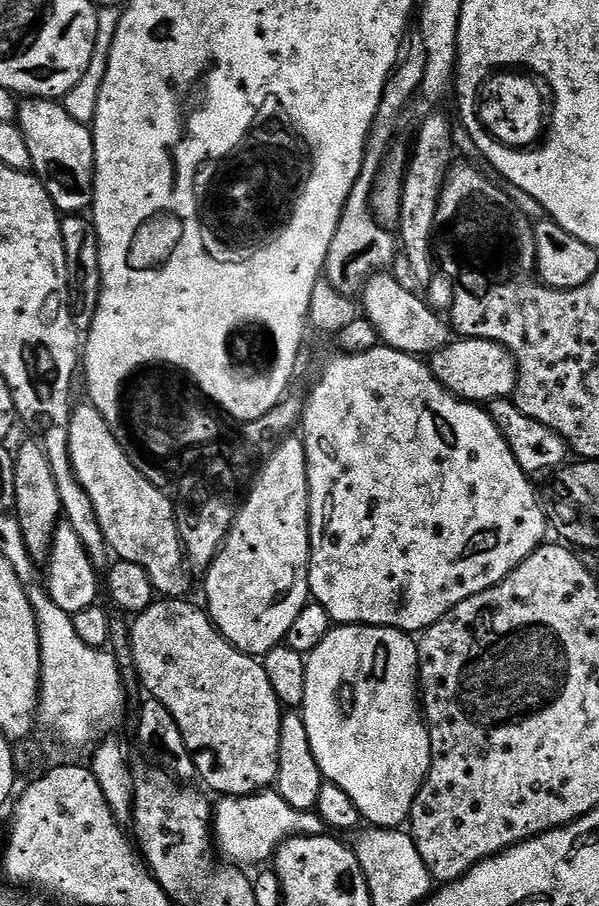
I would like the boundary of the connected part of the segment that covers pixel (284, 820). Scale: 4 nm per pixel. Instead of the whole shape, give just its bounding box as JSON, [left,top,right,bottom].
[210,790,328,866]

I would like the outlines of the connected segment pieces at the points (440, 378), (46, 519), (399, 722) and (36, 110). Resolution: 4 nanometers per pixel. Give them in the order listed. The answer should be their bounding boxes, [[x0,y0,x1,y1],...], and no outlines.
[[430,339,516,400],[12,438,62,566],[302,624,430,829],[18,98,96,214]]

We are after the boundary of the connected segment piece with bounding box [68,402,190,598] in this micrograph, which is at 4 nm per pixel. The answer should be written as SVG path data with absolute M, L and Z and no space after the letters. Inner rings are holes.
M91 402L83 403L77 403L72 409L68 453L82 490L86 490L94 504L104 541L119 559L142 566L161 597L187 597L190 572L186 567L184 547L180 545L176 509L169 493L158 490L133 466L102 414L98 414Z

